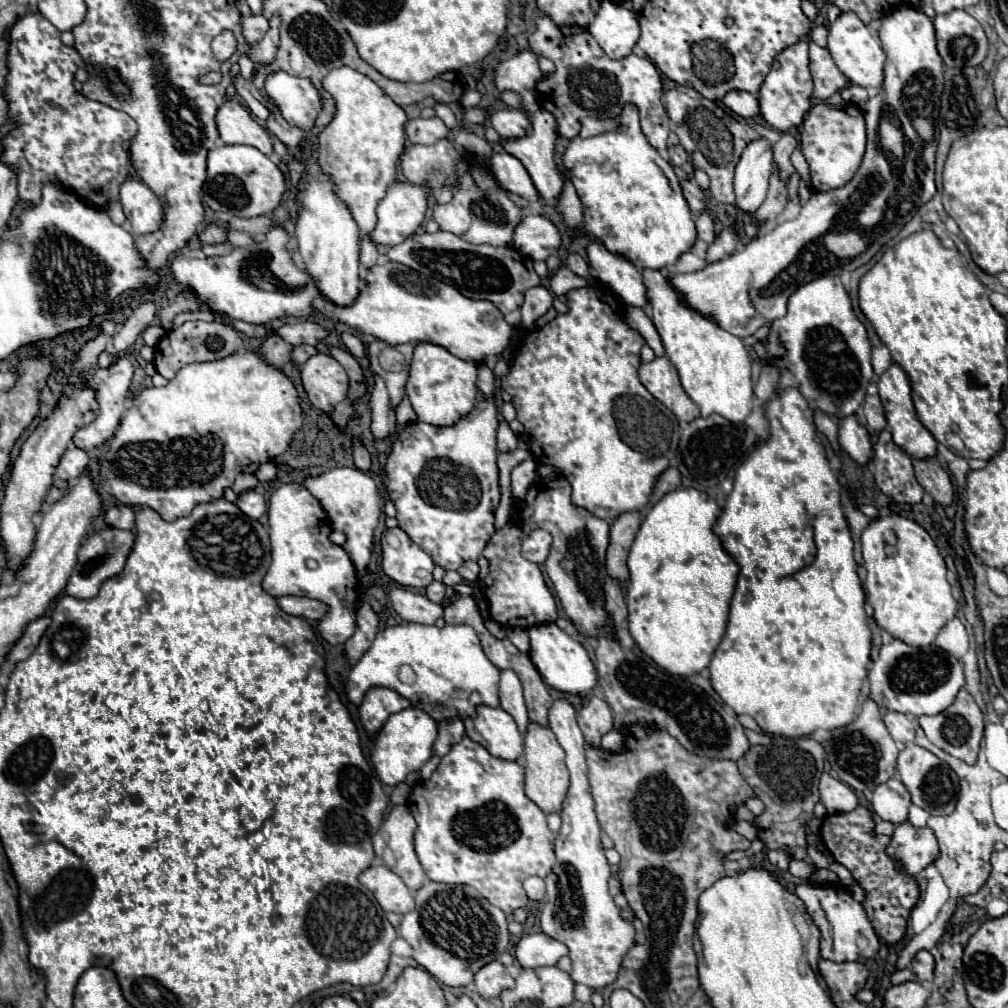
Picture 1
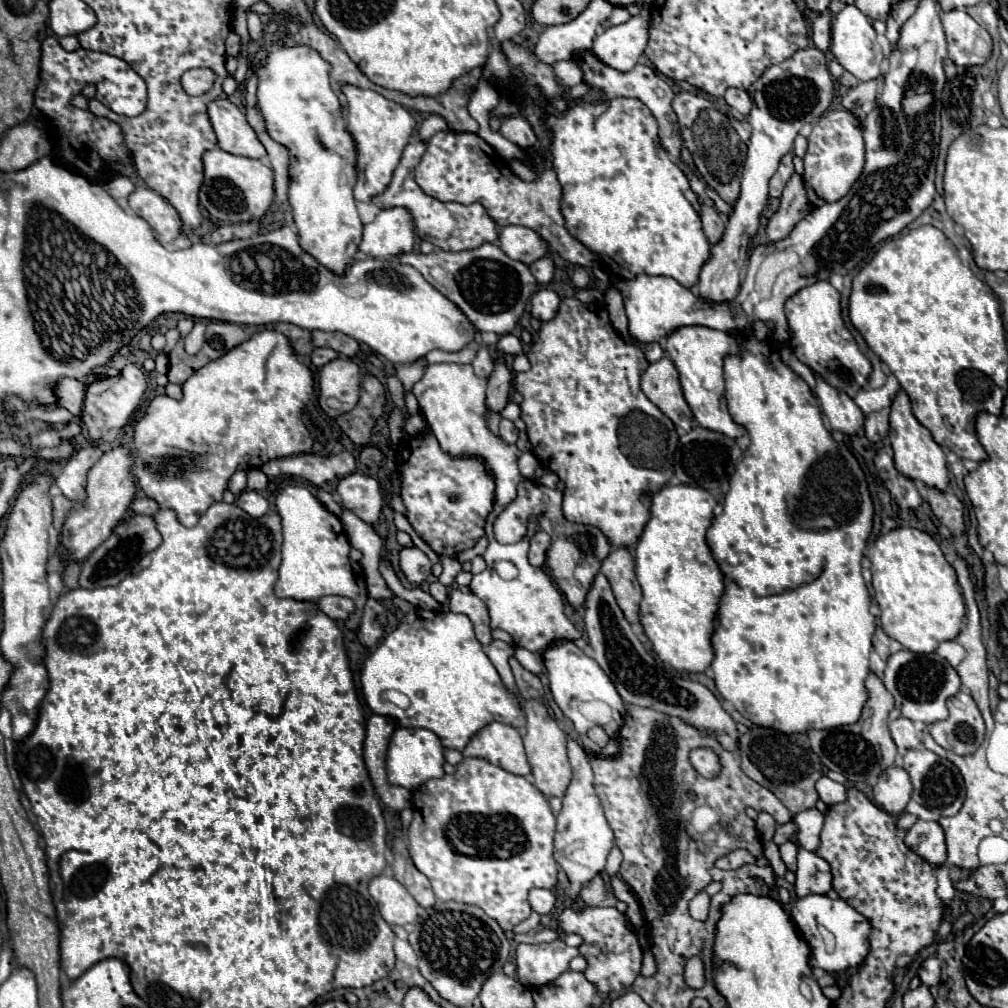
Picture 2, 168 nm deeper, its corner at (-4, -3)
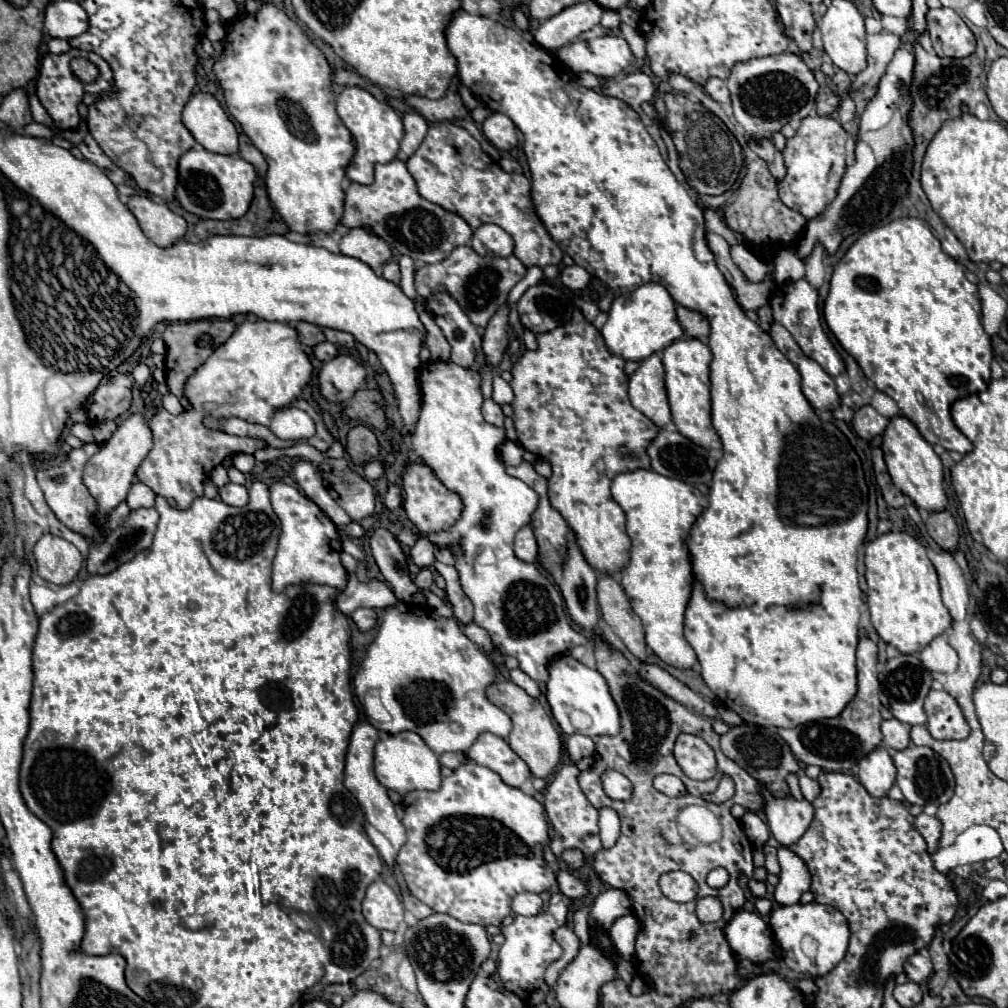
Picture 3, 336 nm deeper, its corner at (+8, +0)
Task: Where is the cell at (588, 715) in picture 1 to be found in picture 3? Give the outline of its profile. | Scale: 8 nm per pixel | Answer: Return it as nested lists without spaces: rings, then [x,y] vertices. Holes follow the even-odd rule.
[[[574,733],[566,739],[566,751],[568,751],[568,757],[572,763],[584,759],[584,757],[590,757],[594,755],[594,741],[586,735],[580,735],[580,733]]]

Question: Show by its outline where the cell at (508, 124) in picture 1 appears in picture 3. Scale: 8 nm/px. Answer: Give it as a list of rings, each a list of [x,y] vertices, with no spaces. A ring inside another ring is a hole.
[[[492,113],[484,123],[482,123],[484,135],[492,141],[492,145],[500,151],[510,151],[518,145],[518,135],[514,123],[502,115],[502,113]]]

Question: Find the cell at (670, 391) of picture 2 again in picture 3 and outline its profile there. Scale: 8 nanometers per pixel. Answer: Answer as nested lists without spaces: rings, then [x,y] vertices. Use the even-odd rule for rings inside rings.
[[[658,355],[644,359],[638,371],[630,377],[628,389],[632,405],[644,413],[656,427],[672,423],[666,387],[664,387],[664,365]]]

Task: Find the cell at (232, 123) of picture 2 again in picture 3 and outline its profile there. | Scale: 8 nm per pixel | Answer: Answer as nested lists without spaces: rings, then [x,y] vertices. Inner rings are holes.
[[[194,93],[182,111],[182,123],[206,151],[220,155],[234,155],[238,151],[234,123],[214,95]]]

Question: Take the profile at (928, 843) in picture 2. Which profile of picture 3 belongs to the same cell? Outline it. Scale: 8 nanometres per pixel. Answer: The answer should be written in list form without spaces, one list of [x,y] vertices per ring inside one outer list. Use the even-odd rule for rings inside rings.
[[[918,815],[914,821],[914,827],[920,831],[920,835],[928,843],[928,853],[934,853],[938,849],[938,841],[942,837],[942,823],[938,817],[930,815]]]

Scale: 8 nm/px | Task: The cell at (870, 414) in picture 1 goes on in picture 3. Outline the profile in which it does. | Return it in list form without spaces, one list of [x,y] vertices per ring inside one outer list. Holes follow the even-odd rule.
[[[864,405],[864,407],[860,407],[860,409],[856,411],[856,415],[854,415],[854,419],[852,419],[852,425],[854,425],[854,431],[856,431],[862,439],[870,441],[872,437],[882,435],[882,433],[886,431],[888,419],[882,417],[882,415],[878,415],[872,405]]]

